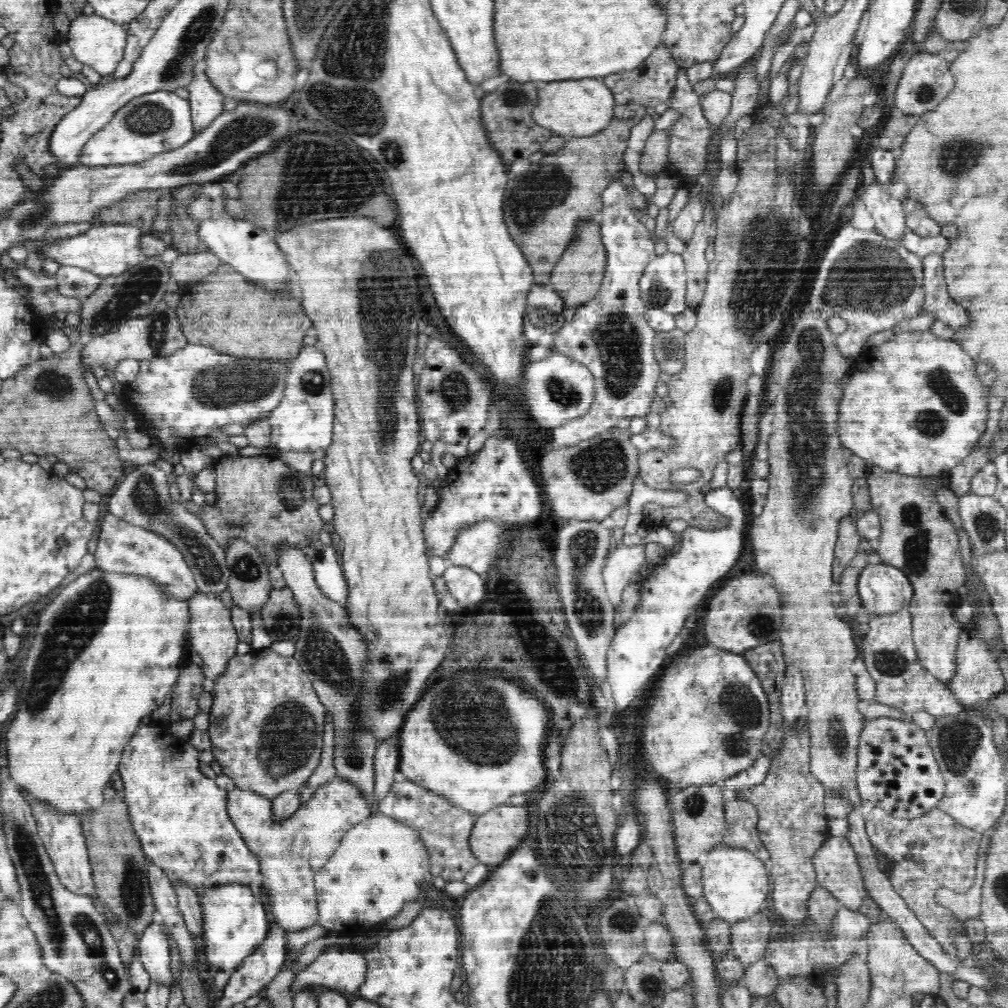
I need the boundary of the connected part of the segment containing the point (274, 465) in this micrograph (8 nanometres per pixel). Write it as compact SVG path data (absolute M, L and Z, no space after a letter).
M230 455L230 458L215 459L212 472L216 473L215 489L207 503L199 506L192 500L184 500L190 513L198 516L208 533L226 551L232 539L244 540L260 553L264 564L276 565L276 553L282 547L303 549L315 538L319 540L322 526L326 523L319 515L320 503L312 494L318 479L304 475L276 458L256 455L244 458Z

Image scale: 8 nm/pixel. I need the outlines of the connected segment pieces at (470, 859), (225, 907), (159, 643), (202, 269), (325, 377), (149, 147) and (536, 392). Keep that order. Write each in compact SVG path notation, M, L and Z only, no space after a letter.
M406 780L394 782L384 800L375 809L417 832L429 850L431 864L427 869L434 877L443 878L447 882L463 881L469 870L479 863L469 847L469 838L478 816L452 805L447 797Z
M224 884L223 887L208 887L199 895L203 916L203 957L207 964L232 973L247 956L250 956L267 938L270 920L261 903L249 887L240 884Z
M95 568L83 575L76 576L75 581L61 586L54 593L54 599L40 612L38 626L34 628L36 634L30 635L26 643L30 645L26 663L23 664L24 674L19 680L20 692L17 710L10 719L6 730L6 748L8 749L9 776L13 784L27 792L32 792L40 801L48 802L52 809L60 813L76 814L82 820L85 813L92 813L103 805L106 790L111 787L111 778L117 772L124 748L131 741L131 737L139 729L142 720L148 720L157 708L164 708L168 704L168 696L172 696L172 687L176 682L183 666L187 664L190 650L189 624L191 616L187 599L176 600L166 596L159 584L155 584L150 576L136 576L135 573L108 572Z
M210 250L184 253L169 265L170 275L179 283L196 282L204 276L212 274L221 266L222 262L218 256Z
M303 345L290 362L284 396L280 405L265 418L271 424L271 445L280 451L316 452L325 450L333 440L335 401L330 386L330 371L319 345Z
M160 90L148 93L130 100L116 114L112 120L101 128L83 146L78 164L91 167L140 163L144 159L162 152L171 151L184 146L195 135L195 127L191 117L191 104L174 92Z
M555 347L549 357L524 366L520 388L528 413L542 429L558 428L584 416L595 400L595 380L590 370L566 353L558 352Z

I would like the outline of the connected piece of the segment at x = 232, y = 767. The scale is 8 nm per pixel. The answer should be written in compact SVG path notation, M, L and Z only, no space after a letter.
M271 647L253 649L246 654L233 656L227 670L214 681L213 705L209 711L212 755L221 773L230 777L235 786L248 789L274 801L276 796L289 789L303 787L319 765L323 749L324 718L328 712L316 696L313 684L304 674L293 656L282 656Z

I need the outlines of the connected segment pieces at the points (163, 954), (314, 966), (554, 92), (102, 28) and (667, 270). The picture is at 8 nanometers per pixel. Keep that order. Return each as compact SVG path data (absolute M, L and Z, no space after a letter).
M158 918L144 930L138 941L138 949L140 951L137 957L150 975L151 984L170 987L176 984L170 967L170 945Z
M334 946L322 951L300 973L289 991L295 995L306 986L327 986L330 991L356 992L365 981L367 964L362 953Z
M600 78L552 82L539 90L539 99L531 114L536 124L543 125L558 136L589 137L606 128L613 117L615 96Z
M78 11L76 17L69 24L66 41L73 50L72 54L76 57L76 61L90 66L100 74L107 75L112 74L123 60L127 44L127 31L122 28L122 25L98 16L96 13L84 15Z
M667 253L652 258L640 278L641 300L647 308L660 308L675 315L687 309L687 277L683 256Z

